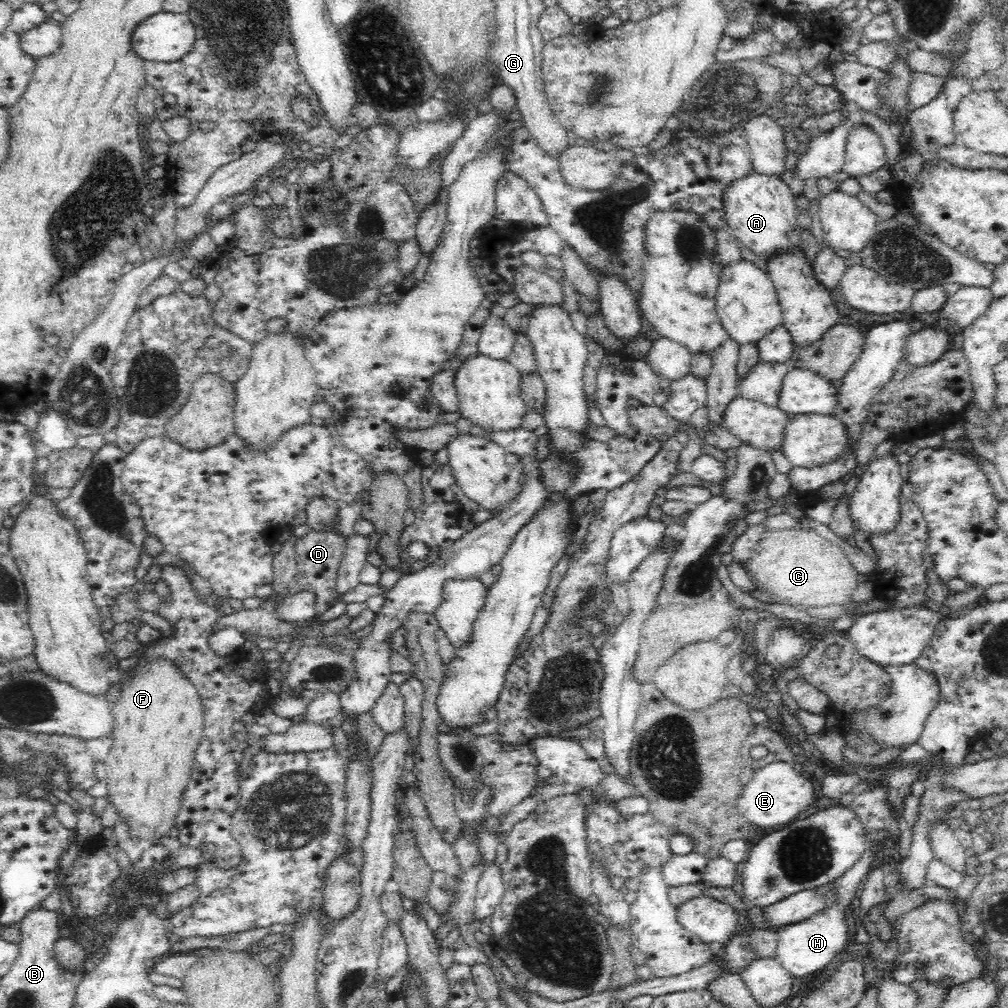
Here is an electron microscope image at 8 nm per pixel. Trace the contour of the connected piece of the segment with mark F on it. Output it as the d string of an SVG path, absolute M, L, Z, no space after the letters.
M154 657L144 663L129 679L123 680L121 695L113 702L113 745L106 765L108 794L106 798L116 806L128 825L130 834L145 847L158 845L162 836L169 836L170 828L176 826L175 818L180 808L184 789L192 776L195 750L204 730L204 707L198 689L173 660Z

